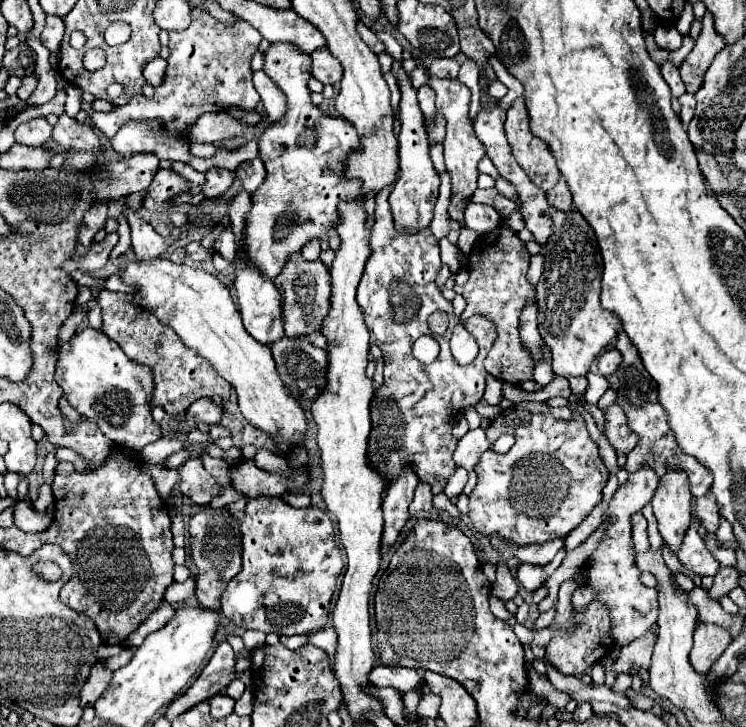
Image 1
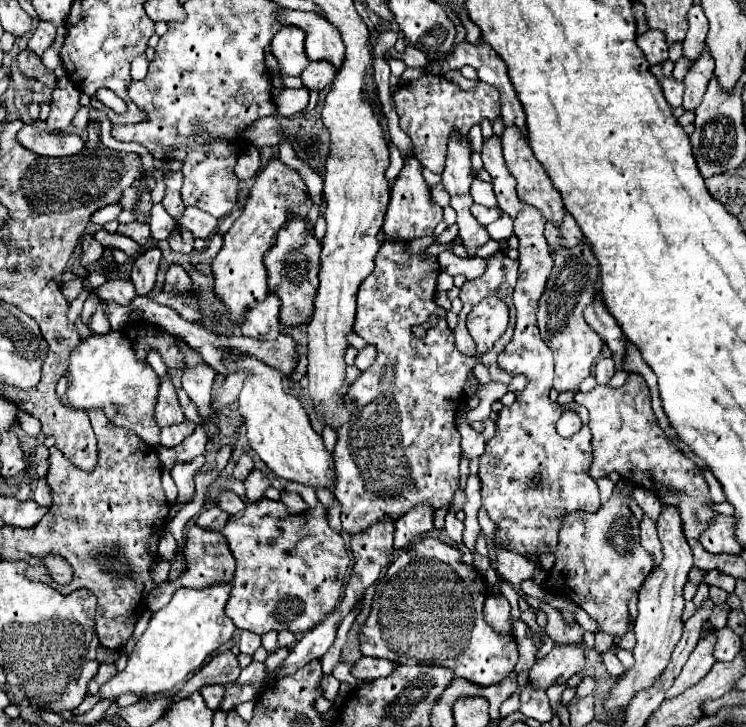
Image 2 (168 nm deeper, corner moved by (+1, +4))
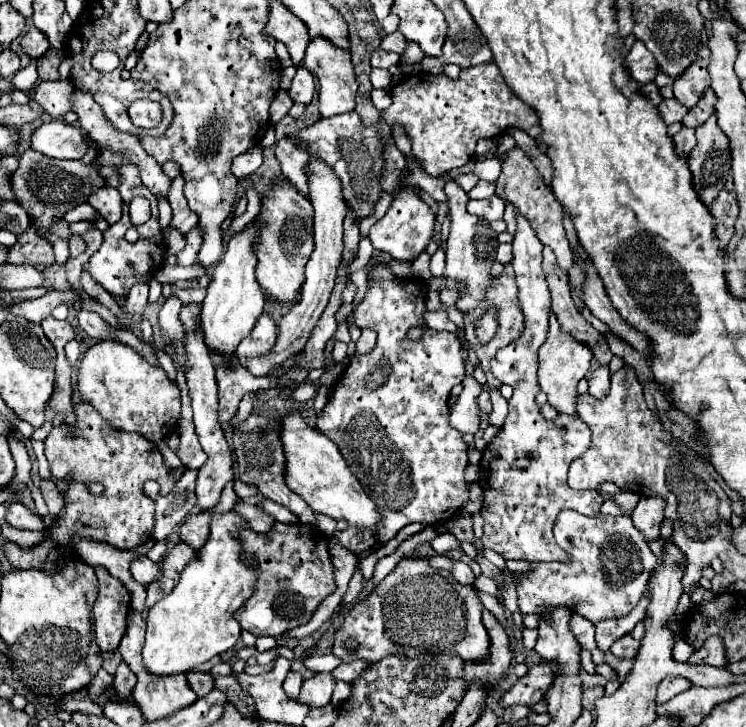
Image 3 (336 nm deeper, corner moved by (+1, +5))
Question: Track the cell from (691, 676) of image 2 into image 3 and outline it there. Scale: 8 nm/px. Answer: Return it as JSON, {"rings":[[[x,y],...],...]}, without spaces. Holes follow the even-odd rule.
{"rings":[[[664,678],[660,684],[658,684],[658,696],[656,696],[656,702],[664,704],[668,702],[670,698],[674,698],[676,694],[688,690],[692,686],[690,680],[682,680],[682,678]]]}

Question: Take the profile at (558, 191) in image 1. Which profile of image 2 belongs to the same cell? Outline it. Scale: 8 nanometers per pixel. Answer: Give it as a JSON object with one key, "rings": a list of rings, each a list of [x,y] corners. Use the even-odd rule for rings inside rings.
{"rings":[[[566,211],[564,219],[558,227],[554,227],[554,223],[546,223],[546,231],[544,231],[548,245],[550,245],[550,253],[554,253],[558,247],[572,247],[578,245],[580,239],[584,239],[578,223],[572,219],[572,215]]]}

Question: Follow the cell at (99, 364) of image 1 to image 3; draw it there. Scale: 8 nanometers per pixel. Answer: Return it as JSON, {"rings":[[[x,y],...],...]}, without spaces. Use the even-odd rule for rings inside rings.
{"rings":[[[114,340],[94,344],[82,358],[76,388],[82,400],[92,404],[112,428],[142,434],[150,442],[164,440],[178,424],[180,388],[162,368],[148,364],[126,344]]]}

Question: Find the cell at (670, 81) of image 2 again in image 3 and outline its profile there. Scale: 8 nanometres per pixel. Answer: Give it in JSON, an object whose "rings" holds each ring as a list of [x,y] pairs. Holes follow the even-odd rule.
{"rings":[[[672,98],[672,100],[662,100],[662,104],[658,106],[658,112],[660,112],[662,120],[666,122],[666,126],[670,126],[674,122],[682,122],[686,108],[676,98]]]}

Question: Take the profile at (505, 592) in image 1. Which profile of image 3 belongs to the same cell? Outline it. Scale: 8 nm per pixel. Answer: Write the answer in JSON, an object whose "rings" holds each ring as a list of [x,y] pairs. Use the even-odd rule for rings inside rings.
{"rings":[[[482,612],[482,624],[490,634],[490,658],[486,662],[466,662],[466,686],[472,682],[484,682],[488,686],[496,686],[506,680],[506,670],[510,666],[512,650],[508,642],[508,634],[504,632],[502,624],[488,612]]]}

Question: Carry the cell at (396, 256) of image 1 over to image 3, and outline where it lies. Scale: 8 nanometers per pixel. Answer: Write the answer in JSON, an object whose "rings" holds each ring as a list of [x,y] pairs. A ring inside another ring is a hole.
{"rings":[[[378,266],[372,270],[368,286],[370,288],[366,296],[356,306],[354,314],[358,328],[376,330],[376,346],[370,350],[370,354],[350,360],[334,386],[330,402],[316,422],[316,428],[338,444],[350,470],[364,484],[364,490],[374,498],[382,516],[382,522],[376,528],[348,528],[344,532],[332,534],[330,544],[340,544],[352,554],[364,554],[378,544],[386,544],[400,532],[400,528],[412,522],[422,522],[426,526],[436,522],[434,526],[440,526],[442,522],[454,518],[458,510],[470,500],[470,482],[464,478],[464,470],[468,466],[466,444],[462,434],[458,434],[458,430],[454,430],[448,420],[450,390],[464,378],[460,342],[452,332],[436,332],[426,328],[422,314],[426,310],[428,286],[424,280],[398,280],[388,266]],[[410,326],[424,328],[424,334],[416,342],[408,338]]]}

